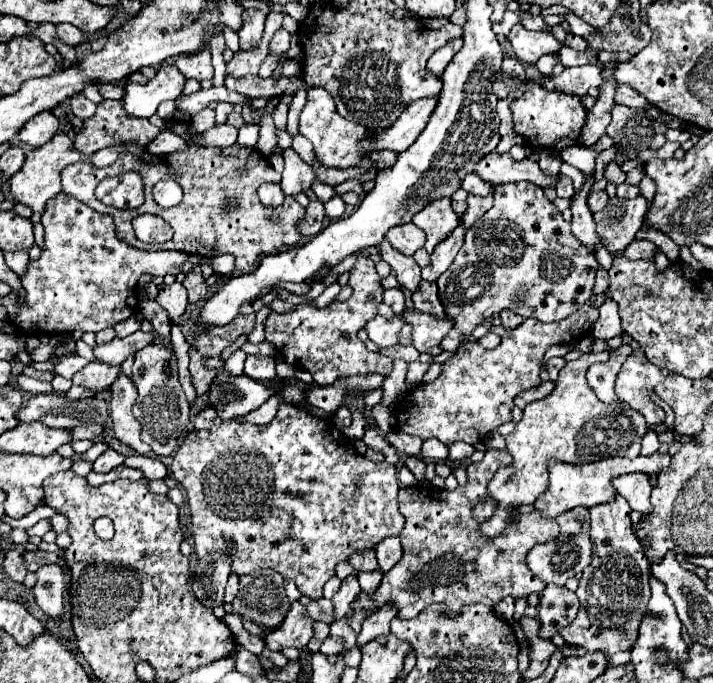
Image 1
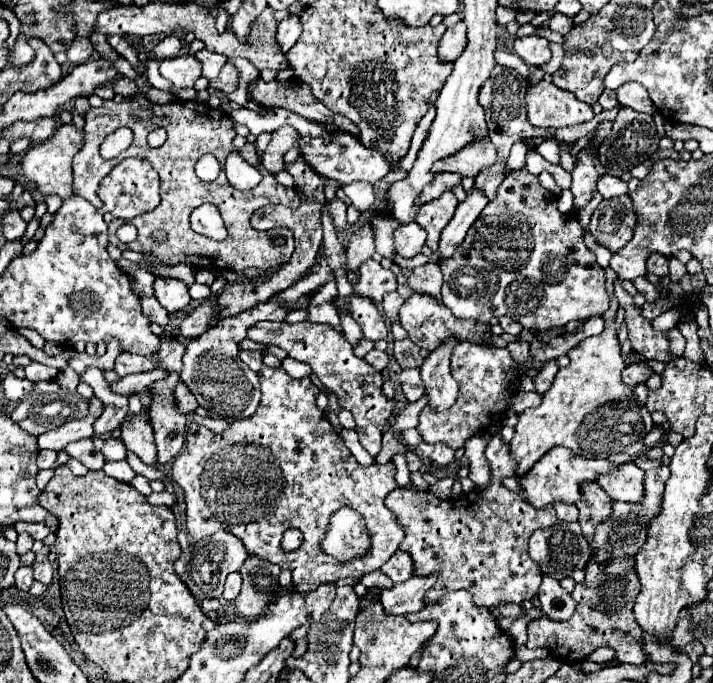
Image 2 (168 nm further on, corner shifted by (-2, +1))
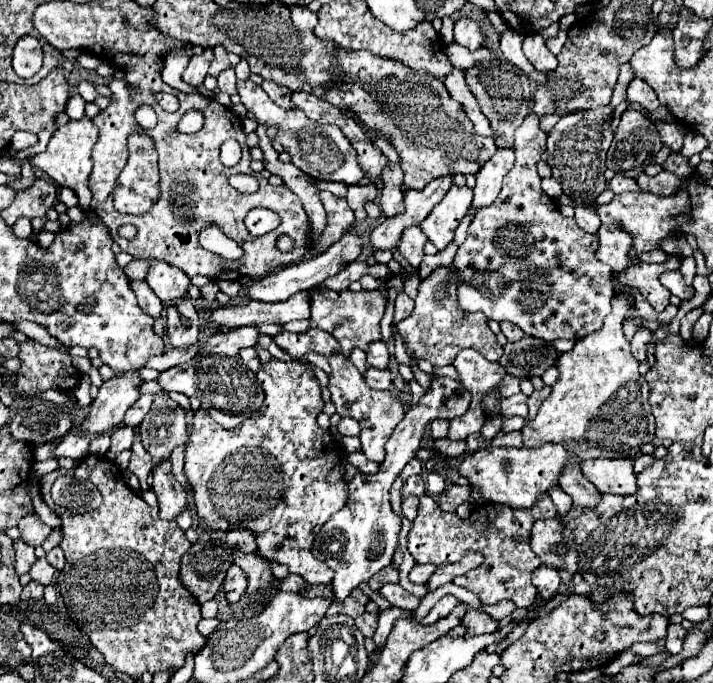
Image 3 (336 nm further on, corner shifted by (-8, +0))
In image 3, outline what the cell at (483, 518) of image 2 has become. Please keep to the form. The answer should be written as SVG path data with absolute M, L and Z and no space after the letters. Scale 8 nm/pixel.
M424 494L420 498L418 516L408 532L408 552L416 562L436 566L450 560L460 560L460 556L466 556L468 552L480 552L484 562L464 576L458 576L456 584L476 594L482 604L512 600L518 608L532 610L538 598L536 586L532 584L532 572L540 566L540 558L530 548L530 530L540 516L540 506L530 510L514 510L506 504L484 502L472 506L472 514L468 518L460 518L456 512L440 510L438 502Z

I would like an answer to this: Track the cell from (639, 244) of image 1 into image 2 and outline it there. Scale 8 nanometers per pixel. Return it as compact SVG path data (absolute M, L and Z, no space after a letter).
M650 255L648 259L648 273L656 277L668 277L668 257L664 255Z

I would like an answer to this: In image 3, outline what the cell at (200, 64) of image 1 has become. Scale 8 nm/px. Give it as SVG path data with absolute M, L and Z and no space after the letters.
M216 46L214 48L214 60L210 64L210 76L218 76L222 70L226 68L234 68L236 64L240 62L240 56L232 54L232 52L226 52L222 46Z

